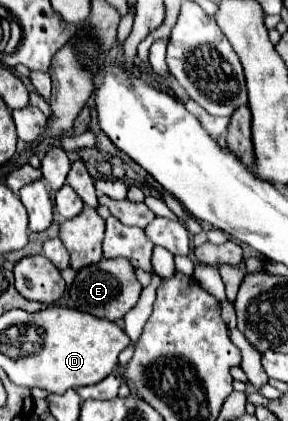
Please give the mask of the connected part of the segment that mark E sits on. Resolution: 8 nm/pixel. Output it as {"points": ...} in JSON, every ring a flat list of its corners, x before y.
{"points":[[102,258,98,264,90,264,82,270,78,270,78,274,70,286,70,300,72,300,72,306,80,312,88,312,92,316,116,322,116,320,124,318,124,314,130,308,136,306,136,302,140,298,140,290,142,290,142,286,136,280,134,268,128,260]]}

